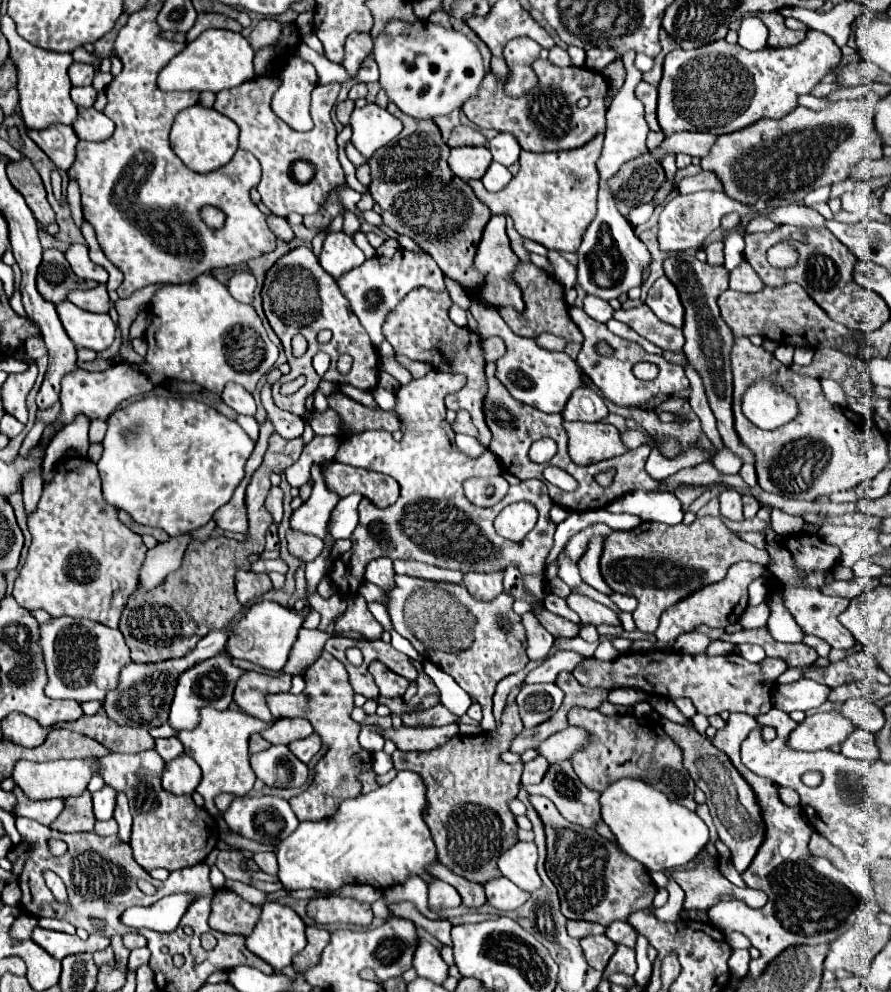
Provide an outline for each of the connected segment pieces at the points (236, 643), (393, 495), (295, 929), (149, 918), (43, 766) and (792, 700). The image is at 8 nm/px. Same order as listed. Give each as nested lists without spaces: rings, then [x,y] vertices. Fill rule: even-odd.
[[[256,602],[248,614],[236,624],[236,628],[232,630],[232,636],[228,640],[226,650],[234,656],[234,658],[242,658],[248,660],[264,670],[272,670],[272,672],[280,672],[286,662],[288,656],[292,652],[292,646],[298,638],[298,630],[302,626],[305,618],[298,616],[296,612],[290,612],[288,608],[276,604],[276,602]]]
[[[332,462],[328,466],[326,482],[328,482],[328,488],[338,492],[340,496],[360,492],[362,496],[372,500],[378,508],[386,508],[394,504],[400,496],[400,486],[394,478],[372,470],[346,466],[340,462]]]
[[[264,904],[262,906],[262,918],[258,920],[254,932],[246,936],[246,946],[250,952],[266,960],[274,972],[282,972],[286,966],[292,966],[292,958],[300,954],[306,946],[306,934],[304,934],[304,922],[296,912],[290,912],[288,906],[278,904]]]
[[[189,893],[172,894],[152,906],[132,906],[122,914],[122,922],[130,928],[150,928],[158,932],[172,932],[192,902]]]
[[[18,760],[10,778],[14,778],[28,798],[44,800],[82,794],[90,782],[90,774],[90,760]]]
[[[802,678],[794,684],[782,686],[778,684],[774,690],[774,706],[778,706],[782,712],[794,712],[794,710],[810,710],[818,708],[828,700],[830,688],[826,684]]]

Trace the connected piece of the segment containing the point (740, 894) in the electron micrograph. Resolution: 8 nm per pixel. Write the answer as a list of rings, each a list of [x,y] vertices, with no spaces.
[[[708,856],[696,870],[672,872],[672,878],[686,892],[686,900],[684,900],[686,912],[690,912],[690,910],[708,912],[714,904],[722,902],[724,896],[732,896],[736,900],[742,900],[752,908],[762,908],[766,904],[764,892],[734,886],[718,872],[718,868],[714,864],[716,864],[716,858]]]

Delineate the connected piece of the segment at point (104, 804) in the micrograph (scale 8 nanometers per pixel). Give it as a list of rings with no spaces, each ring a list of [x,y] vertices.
[[[104,786],[102,790],[92,794],[96,820],[110,820],[112,818],[112,814],[114,814],[114,798],[116,798],[116,790],[110,788],[110,786]]]

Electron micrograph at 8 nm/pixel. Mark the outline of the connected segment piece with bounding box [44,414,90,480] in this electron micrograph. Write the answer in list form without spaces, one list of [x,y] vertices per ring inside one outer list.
[[[80,414],[80,416],[74,418],[74,422],[70,422],[68,426],[64,426],[64,430],[58,432],[58,436],[48,444],[48,450],[46,450],[44,480],[50,480],[54,464],[56,464],[68,450],[76,448],[76,450],[80,452],[80,456],[86,456],[86,450],[88,450],[88,446],[90,446],[88,428],[90,428],[88,418]]]

